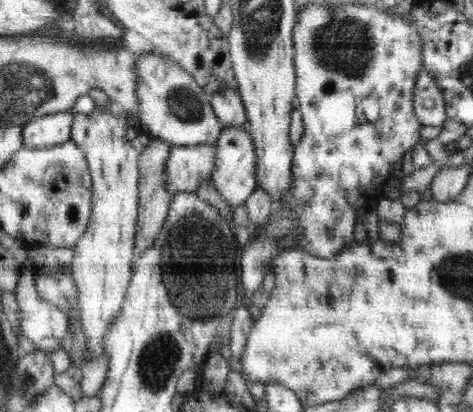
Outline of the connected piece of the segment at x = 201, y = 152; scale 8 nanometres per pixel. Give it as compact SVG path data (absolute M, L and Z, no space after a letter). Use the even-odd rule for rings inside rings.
M173 144L169 159L167 159L167 168L165 168L165 176L167 176L167 191L171 195L180 192L193 193L197 187L201 187L203 181L211 181L213 177L213 169L215 169L215 159L217 159L217 145L191 146L182 147Z

